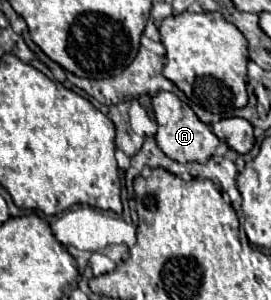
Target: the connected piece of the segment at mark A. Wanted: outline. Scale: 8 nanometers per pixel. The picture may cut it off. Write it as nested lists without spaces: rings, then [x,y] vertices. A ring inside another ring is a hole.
[[[171,92],[155,94],[155,98],[151,98],[151,108],[155,114],[155,122],[157,122],[157,134],[155,134],[157,146],[169,158],[173,158],[177,162],[207,162],[215,154],[215,148],[221,144],[221,140],[175,94],[171,94]]]

